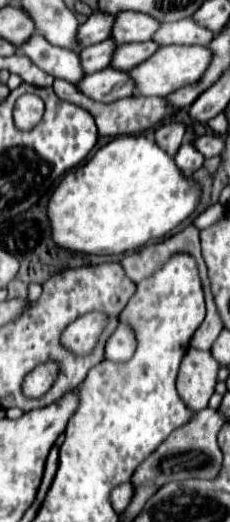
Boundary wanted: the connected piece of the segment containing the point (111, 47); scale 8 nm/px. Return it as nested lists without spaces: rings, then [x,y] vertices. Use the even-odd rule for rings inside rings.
[[[108,38],[106,42],[94,44],[94,46],[86,46],[80,50],[80,58],[82,58],[82,66],[86,74],[92,72],[100,72],[110,68],[110,58],[114,58],[114,50],[118,48],[118,44]]]

